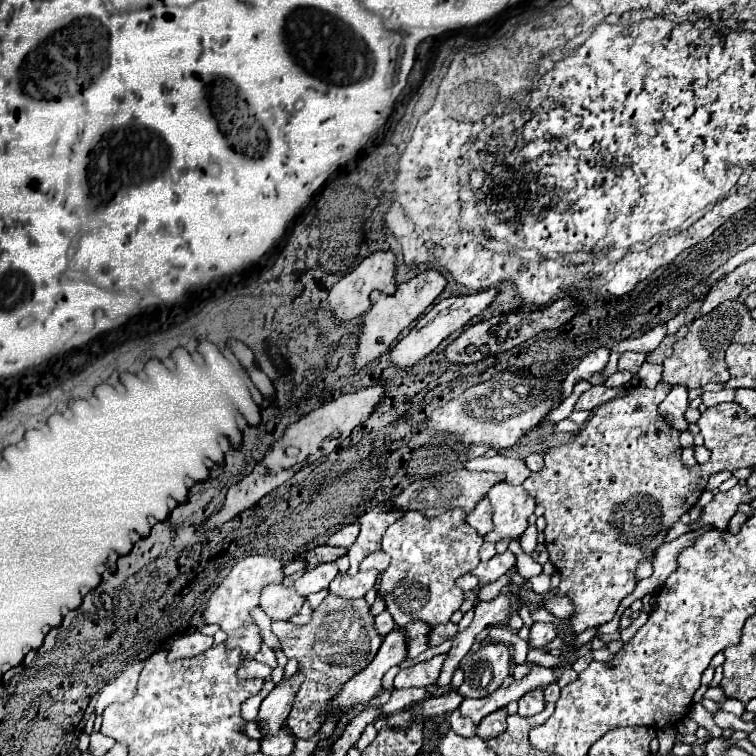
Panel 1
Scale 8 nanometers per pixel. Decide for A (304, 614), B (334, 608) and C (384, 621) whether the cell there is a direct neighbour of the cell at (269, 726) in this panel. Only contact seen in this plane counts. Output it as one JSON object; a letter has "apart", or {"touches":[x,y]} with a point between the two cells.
{"A":"apart","B":{"touches":[294,696]},"C":"apart"}

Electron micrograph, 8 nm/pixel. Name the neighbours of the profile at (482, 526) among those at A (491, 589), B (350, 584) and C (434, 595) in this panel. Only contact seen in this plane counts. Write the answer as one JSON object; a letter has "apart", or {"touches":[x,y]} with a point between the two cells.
{"A":"apart","B":"apart","C":{"touches":[473,527]}}

